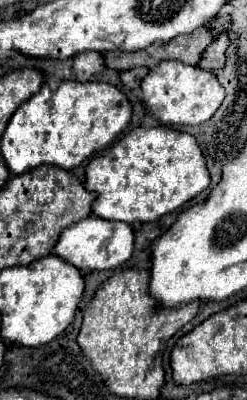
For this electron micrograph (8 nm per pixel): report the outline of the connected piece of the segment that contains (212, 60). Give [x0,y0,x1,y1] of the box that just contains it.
[198,34,228,72]

